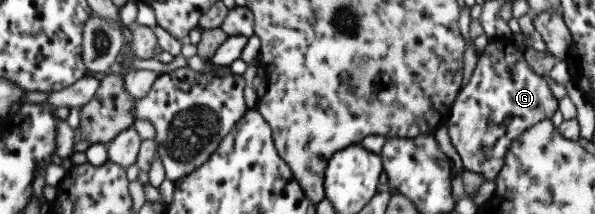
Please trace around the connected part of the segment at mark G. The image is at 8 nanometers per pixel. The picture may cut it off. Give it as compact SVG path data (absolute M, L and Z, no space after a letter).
M510 38L490 41L478 55L476 67L465 87L452 105L445 124L453 146L457 149L465 170L481 174L485 180L495 181L505 162L505 153L522 133L544 119L551 119L558 111L558 99L553 96L547 80L533 71L524 56L524 48L514 46Z

